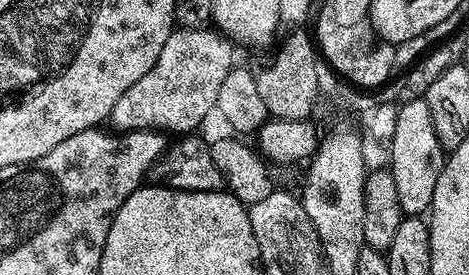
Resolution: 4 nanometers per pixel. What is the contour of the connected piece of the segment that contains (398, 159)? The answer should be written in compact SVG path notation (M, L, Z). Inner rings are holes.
M425 97L410 98L398 106L396 116L396 133L392 135L392 144L388 155L388 169L392 172L392 180L396 180L396 193L400 196L400 208L403 215L422 216L427 213L432 204L432 196L436 192L436 180L440 180L440 172L444 168L447 155L442 149L432 122L432 112L428 112Z

